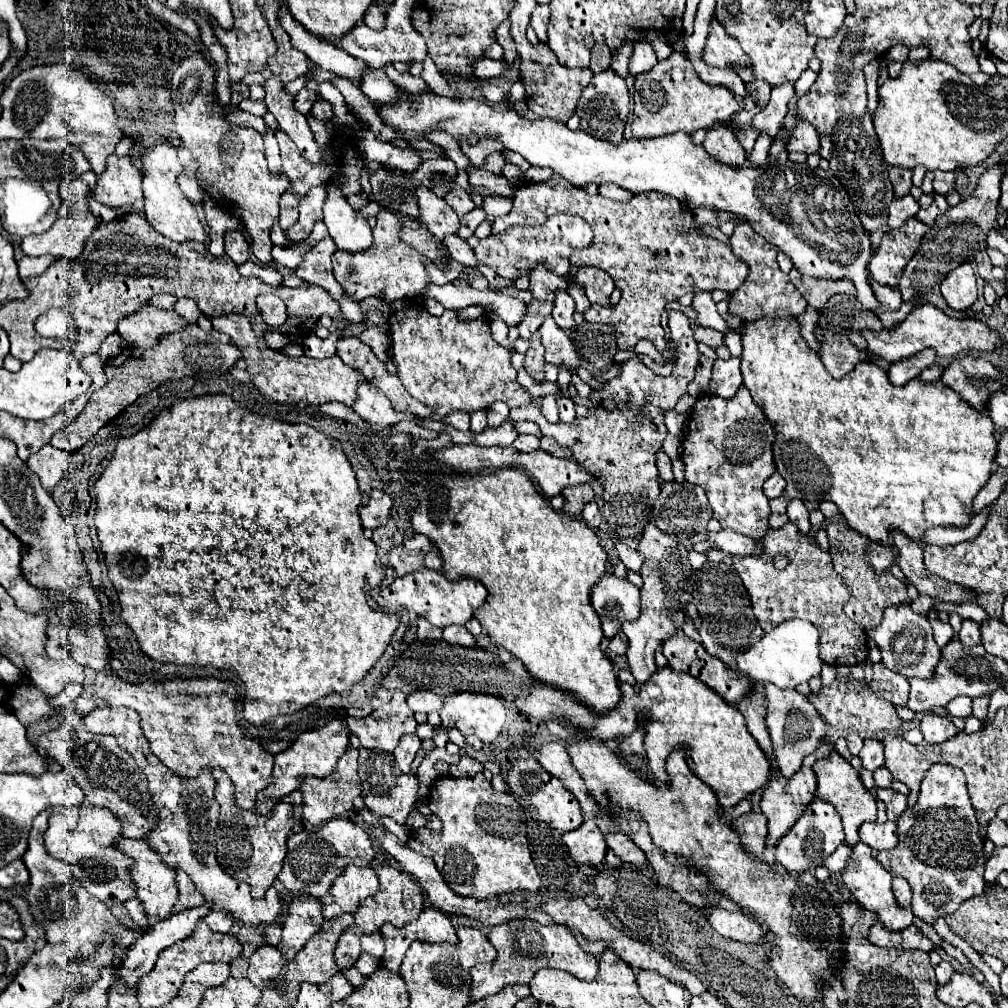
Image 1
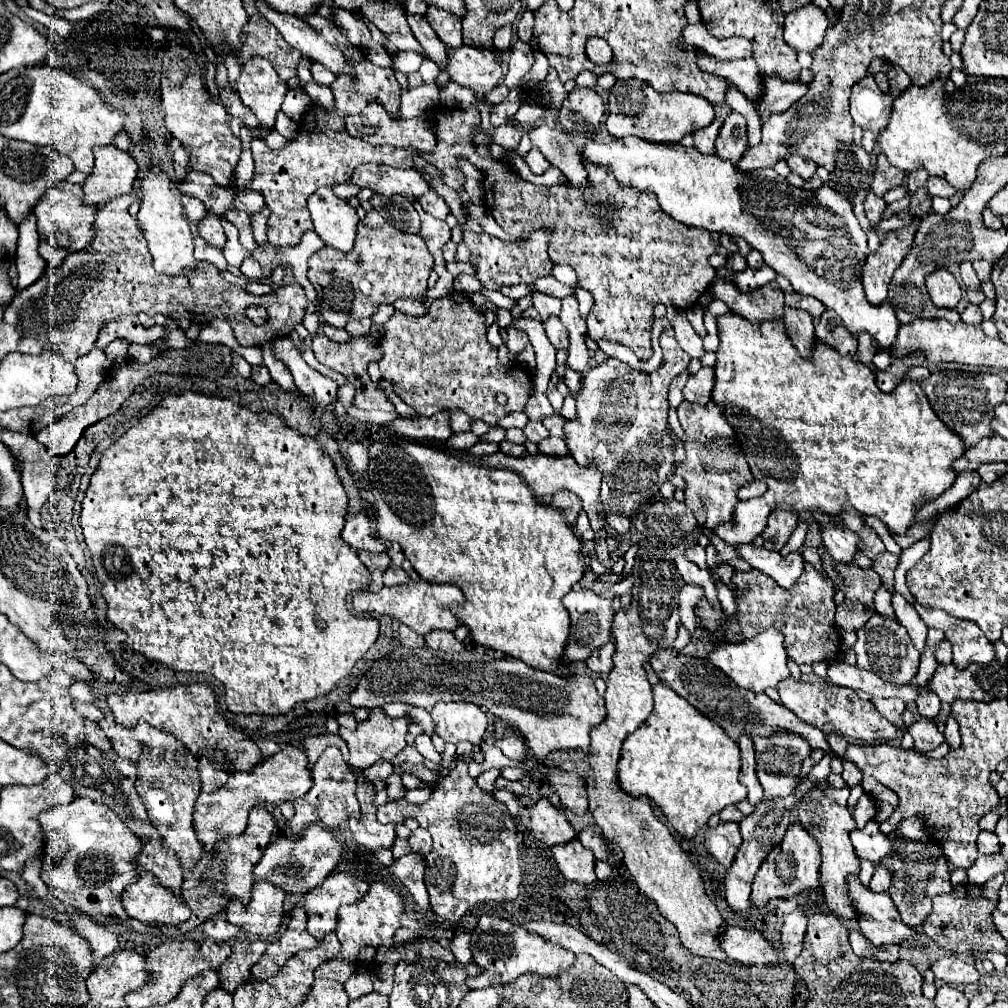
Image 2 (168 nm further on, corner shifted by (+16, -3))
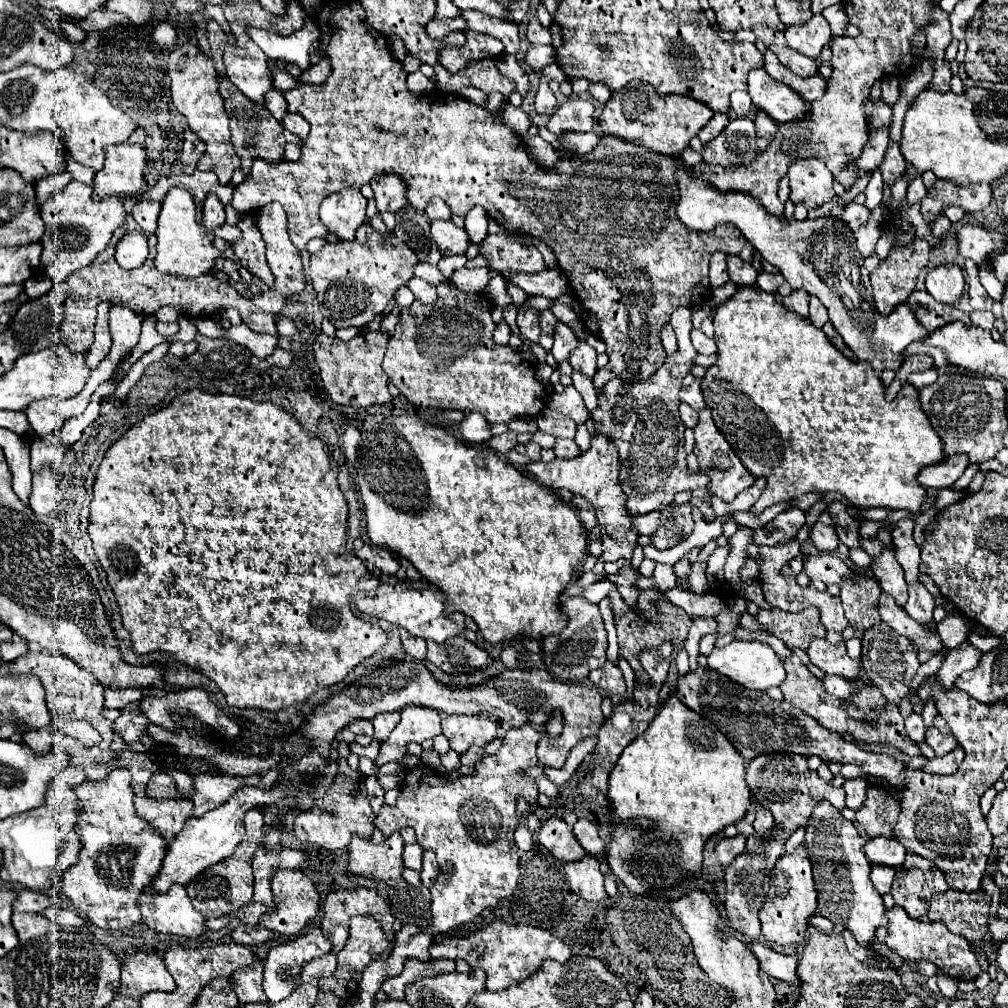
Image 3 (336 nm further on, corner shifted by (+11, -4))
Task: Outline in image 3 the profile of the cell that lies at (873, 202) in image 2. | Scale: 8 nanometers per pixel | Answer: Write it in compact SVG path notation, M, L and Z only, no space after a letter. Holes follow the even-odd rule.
M855 202L847 204L845 210L843 210L843 214L841 214L843 222L845 222L851 230L861 228L861 226L867 222L869 216L871 216L871 210L869 210L867 206L863 206L863 204L855 204Z

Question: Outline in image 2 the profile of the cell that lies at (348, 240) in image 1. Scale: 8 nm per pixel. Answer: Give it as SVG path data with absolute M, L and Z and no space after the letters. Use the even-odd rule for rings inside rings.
M320 187L308 199L308 209L314 229L326 245L344 253L354 247L358 215L346 199L338 199L330 187Z

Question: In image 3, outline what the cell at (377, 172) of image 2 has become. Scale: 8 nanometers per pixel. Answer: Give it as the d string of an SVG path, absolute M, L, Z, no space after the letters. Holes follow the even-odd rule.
M383 172L381 176L375 176L371 188L375 192L375 202L381 212L395 212L397 208L403 208L407 204L407 182L403 176L397 176L395 172Z

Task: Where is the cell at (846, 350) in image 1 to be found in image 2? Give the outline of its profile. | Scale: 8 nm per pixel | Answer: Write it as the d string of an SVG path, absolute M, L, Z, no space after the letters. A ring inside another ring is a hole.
M784 305L784 317L782 317L782 321L786 325L786 333L792 339L794 347L800 351L800 355L808 357L812 353L812 343L816 339L812 315L806 313L806 311L802 311L802 309Z

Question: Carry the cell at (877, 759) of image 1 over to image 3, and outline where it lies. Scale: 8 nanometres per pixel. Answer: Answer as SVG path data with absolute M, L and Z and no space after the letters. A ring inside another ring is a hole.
M857 776L857 778L847 778L843 788L845 788L845 794L847 794L847 800L845 800L845 806L847 808L861 808L863 800L865 800L865 792L867 792L867 780L863 776Z

